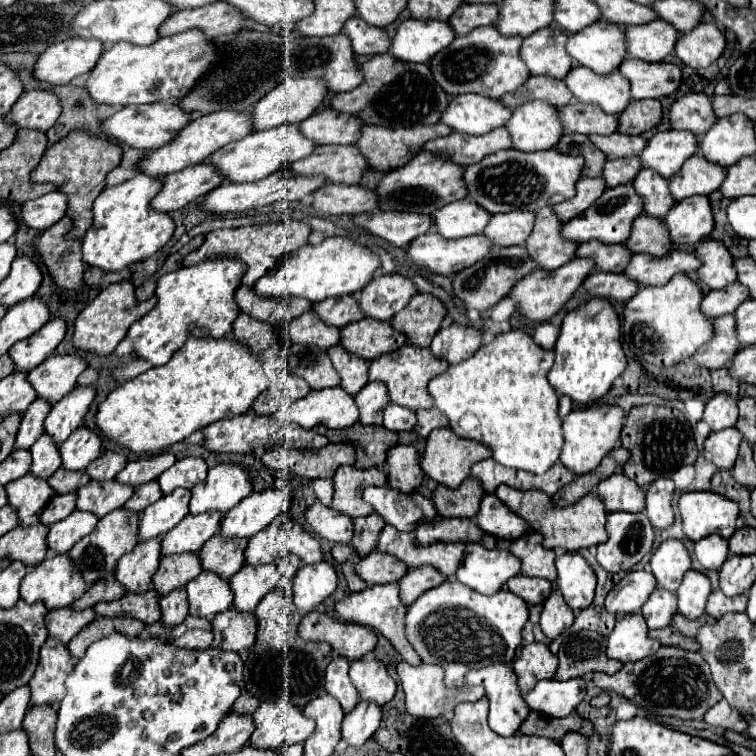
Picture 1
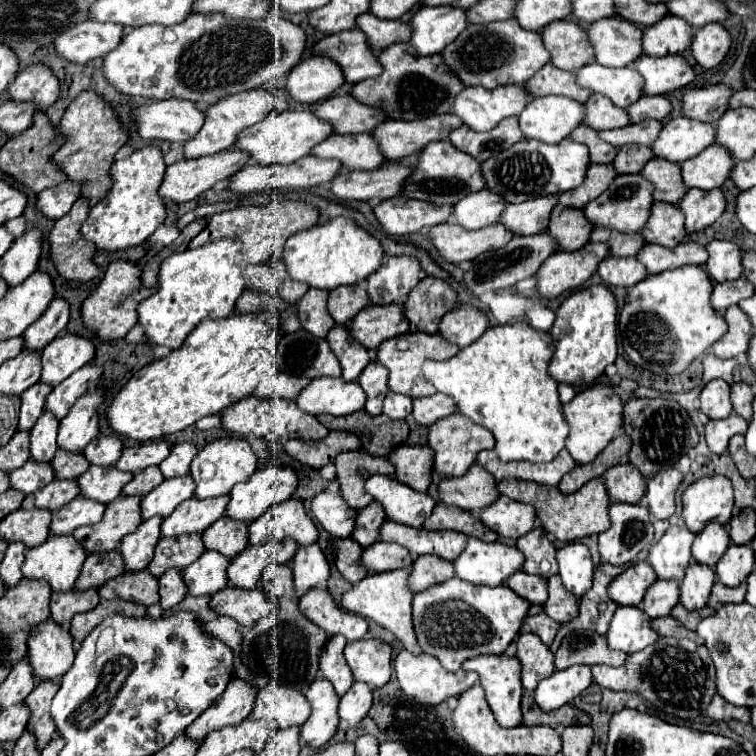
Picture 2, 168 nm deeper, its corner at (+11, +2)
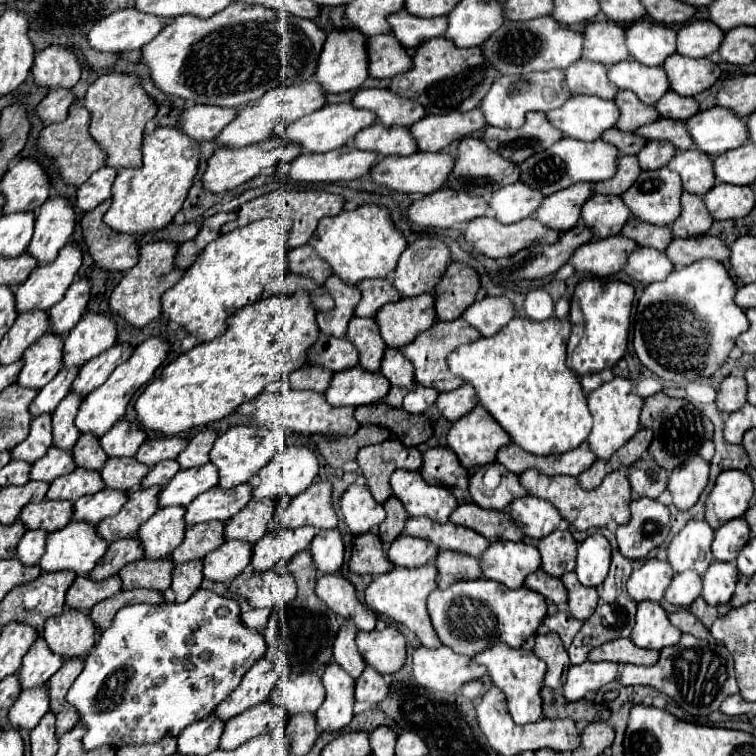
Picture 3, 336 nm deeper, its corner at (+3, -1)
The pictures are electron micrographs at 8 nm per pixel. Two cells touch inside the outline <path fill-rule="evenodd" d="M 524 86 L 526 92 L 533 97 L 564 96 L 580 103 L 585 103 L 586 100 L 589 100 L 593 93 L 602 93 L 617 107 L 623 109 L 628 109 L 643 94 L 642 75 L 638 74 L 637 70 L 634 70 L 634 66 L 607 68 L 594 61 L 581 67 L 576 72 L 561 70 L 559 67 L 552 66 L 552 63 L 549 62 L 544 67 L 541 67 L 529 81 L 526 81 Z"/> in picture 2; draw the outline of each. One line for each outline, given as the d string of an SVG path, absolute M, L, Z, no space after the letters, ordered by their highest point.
M592 61L576 71L575 75L579 87L602 93L623 109L628 109L643 94L642 75L632 65L607 68Z
M550 62L541 67L524 86L533 97L564 96L580 103L585 103L594 93L578 86L575 72L561 70Z

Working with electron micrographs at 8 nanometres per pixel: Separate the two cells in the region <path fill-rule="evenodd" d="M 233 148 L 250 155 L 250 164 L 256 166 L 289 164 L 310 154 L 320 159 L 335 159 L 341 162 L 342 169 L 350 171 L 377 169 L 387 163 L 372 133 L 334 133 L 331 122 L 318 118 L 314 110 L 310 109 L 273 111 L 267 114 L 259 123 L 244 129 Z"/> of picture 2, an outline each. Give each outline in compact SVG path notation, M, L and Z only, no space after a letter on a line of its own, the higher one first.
M314 110L273 111L259 123L244 129L233 148L250 155L250 164L256 166L272 166L273 163L289 164L310 155L311 150L333 135L333 132L334 127L331 122L318 118L314 115Z
M333 132L310 152L320 159L335 159L342 169L366 171L384 166L387 160L372 133L340 135Z

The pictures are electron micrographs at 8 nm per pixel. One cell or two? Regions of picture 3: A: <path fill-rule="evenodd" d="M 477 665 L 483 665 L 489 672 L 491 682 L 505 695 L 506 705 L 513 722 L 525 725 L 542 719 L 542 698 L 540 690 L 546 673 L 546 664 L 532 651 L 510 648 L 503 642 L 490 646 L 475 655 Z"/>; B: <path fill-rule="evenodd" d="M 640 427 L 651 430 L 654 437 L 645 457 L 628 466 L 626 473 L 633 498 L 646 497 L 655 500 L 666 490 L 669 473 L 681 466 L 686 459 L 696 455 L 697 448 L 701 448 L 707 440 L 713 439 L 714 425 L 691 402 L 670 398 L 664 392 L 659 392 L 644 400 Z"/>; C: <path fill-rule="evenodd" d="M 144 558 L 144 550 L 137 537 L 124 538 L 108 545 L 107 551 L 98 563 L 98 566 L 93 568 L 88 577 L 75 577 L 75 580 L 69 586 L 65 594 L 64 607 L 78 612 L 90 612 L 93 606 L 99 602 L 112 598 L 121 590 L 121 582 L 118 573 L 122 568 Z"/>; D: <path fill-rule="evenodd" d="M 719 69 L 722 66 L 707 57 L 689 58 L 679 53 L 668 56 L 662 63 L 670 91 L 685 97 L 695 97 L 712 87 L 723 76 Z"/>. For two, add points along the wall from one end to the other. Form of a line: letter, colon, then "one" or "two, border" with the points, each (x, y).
A: one
B: two, border (647, 453), (657, 464), (668, 474)
C: two, border (117, 575), (109, 576), (101, 581), (94, 581), (88, 577)
D: one

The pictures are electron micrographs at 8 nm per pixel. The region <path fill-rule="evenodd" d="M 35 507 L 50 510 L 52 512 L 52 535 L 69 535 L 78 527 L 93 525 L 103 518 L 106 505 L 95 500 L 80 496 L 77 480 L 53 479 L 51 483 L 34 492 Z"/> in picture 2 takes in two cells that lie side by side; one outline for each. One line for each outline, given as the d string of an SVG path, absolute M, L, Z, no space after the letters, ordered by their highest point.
M53 479L51 483L34 492L34 495L35 507L54 512L80 496L80 490L77 480Z
M82 496L52 512L52 535L69 535L78 527L93 525L103 518L106 505Z

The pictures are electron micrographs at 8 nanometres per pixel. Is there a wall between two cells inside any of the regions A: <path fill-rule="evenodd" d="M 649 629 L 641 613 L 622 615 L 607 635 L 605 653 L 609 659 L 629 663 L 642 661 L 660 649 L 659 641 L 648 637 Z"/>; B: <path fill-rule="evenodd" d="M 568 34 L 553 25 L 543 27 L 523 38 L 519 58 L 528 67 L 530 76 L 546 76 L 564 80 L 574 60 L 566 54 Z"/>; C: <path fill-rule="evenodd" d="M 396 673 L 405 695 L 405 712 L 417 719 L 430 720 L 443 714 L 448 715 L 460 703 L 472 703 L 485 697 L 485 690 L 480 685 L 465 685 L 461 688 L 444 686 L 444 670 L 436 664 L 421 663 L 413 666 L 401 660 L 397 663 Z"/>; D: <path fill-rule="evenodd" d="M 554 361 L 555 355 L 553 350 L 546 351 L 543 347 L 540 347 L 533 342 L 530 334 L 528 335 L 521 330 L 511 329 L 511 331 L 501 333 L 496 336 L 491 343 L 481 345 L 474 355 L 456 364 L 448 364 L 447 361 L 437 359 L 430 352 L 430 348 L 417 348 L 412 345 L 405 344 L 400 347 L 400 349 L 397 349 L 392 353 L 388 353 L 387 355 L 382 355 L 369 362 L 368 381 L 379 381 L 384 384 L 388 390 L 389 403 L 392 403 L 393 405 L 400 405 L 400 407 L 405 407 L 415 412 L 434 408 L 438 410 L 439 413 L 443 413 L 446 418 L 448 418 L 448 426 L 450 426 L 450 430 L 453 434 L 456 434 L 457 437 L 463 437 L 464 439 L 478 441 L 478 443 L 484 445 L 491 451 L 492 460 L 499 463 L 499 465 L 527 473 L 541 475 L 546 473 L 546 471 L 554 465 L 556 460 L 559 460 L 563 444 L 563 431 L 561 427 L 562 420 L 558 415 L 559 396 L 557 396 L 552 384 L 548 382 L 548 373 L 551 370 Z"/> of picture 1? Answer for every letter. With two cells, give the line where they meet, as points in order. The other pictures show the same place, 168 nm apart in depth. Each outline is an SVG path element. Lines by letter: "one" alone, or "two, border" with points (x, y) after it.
A: one
B: one
C: one
D: two, border (449, 364), (445, 371), (434, 376), (427, 383), (426, 387), (432, 398), (433, 407)

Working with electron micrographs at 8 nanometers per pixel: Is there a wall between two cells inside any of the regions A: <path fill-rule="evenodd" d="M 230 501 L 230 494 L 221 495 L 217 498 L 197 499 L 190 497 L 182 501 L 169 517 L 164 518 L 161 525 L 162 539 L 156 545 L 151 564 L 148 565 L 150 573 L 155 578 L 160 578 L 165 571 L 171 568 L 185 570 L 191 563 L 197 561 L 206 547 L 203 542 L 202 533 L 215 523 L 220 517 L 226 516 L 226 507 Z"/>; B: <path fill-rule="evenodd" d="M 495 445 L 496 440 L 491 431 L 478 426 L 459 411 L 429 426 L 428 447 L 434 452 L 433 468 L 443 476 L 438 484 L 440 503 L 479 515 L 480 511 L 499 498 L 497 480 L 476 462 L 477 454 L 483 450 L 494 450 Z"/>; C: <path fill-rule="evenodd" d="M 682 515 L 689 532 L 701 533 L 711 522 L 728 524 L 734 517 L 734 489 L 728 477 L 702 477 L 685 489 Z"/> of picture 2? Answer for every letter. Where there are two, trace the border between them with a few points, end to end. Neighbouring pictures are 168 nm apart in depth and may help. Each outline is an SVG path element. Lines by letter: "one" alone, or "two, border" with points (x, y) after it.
A: two, border (201, 534), (199, 532), (182, 533), (176, 537), (162, 537)
B: two, border (476, 462), (461, 476), (443, 477)
C: one

